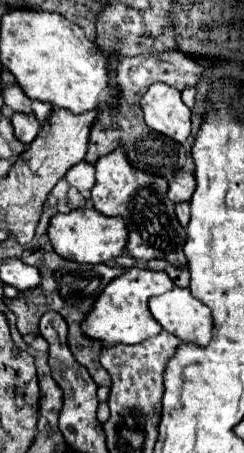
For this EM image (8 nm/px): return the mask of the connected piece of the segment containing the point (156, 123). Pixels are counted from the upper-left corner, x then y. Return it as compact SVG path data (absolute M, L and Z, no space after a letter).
M152 84L140 100L148 128L184 142L190 136L190 108L182 102L180 92L168 84Z

